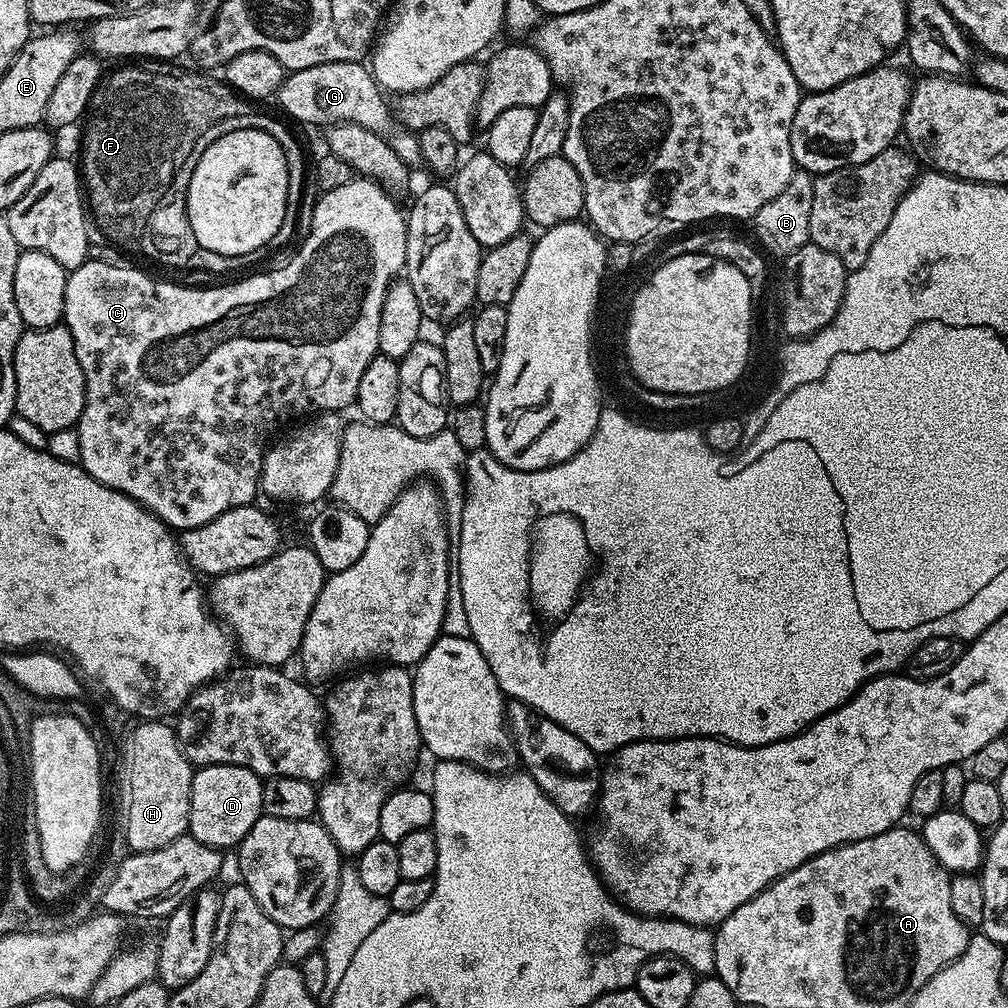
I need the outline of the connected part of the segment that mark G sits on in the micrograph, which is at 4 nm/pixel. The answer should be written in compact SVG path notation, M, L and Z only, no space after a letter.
M353 60L322 63L291 71L276 95L283 110L294 119L322 127L342 123L364 126L382 137L409 168L419 167L423 163L419 137L415 131L401 126L397 121L390 122L392 108L385 99L387 97L373 78L371 69L365 63Z

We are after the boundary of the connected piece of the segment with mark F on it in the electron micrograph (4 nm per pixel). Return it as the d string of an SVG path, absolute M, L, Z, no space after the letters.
M155 58L143 62L128 62L116 66L112 73L104 74L89 100L86 119L83 121L84 141L80 144L78 171L86 189L86 204L91 219L96 220L108 244L120 248L132 248L145 239L148 219L154 214L157 200L128 200L128 192L152 192L169 179L179 164L192 159L189 149L200 132L211 133L215 124L244 116L250 107L223 79L203 76L188 68L179 68L179 63Z

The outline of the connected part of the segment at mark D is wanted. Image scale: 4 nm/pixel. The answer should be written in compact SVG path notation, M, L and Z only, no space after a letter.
M211 764L205 768L197 767L192 773L192 789L190 790L190 814L188 815L187 835L195 838L211 848L221 850L235 849L250 834L254 822L258 822L264 811L262 806L262 790L264 789L261 777L249 768L230 766L229 764Z

